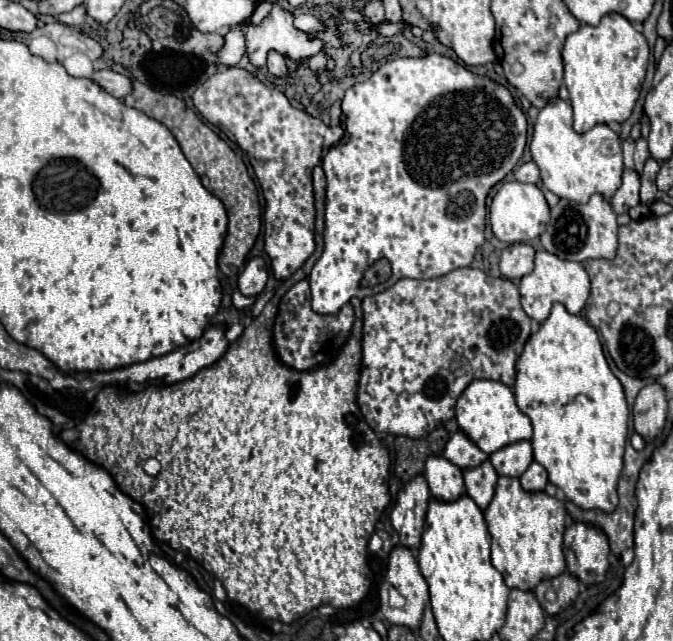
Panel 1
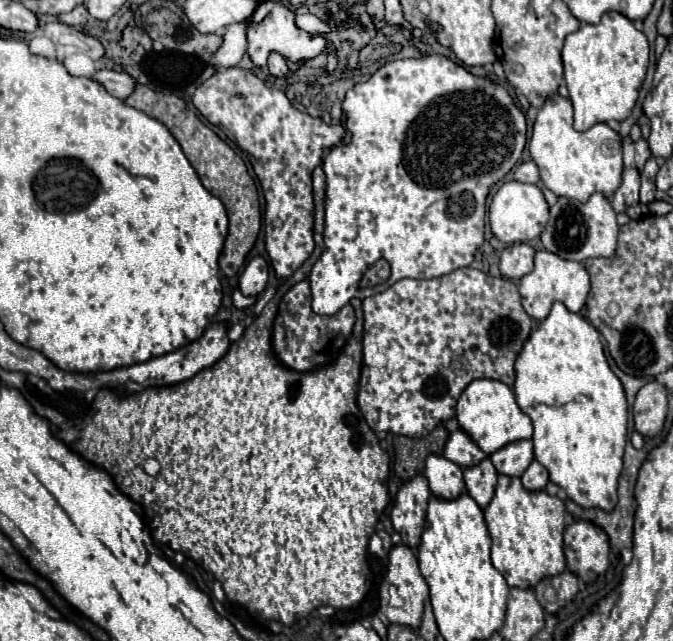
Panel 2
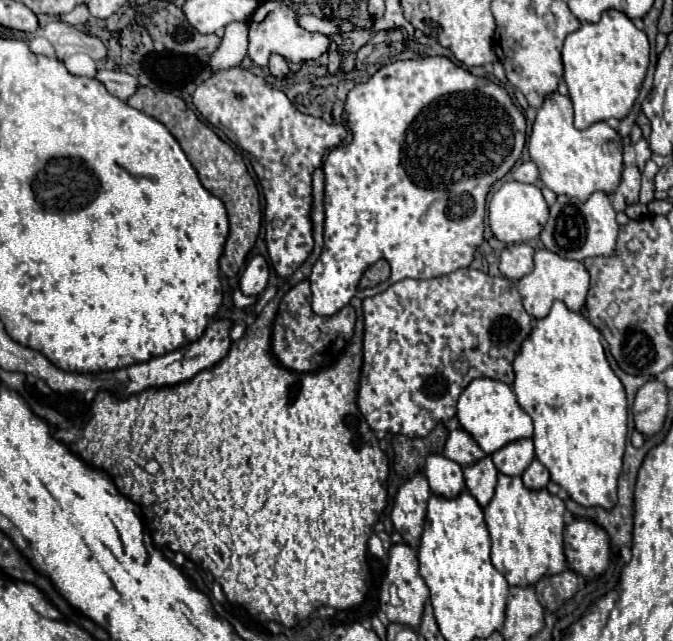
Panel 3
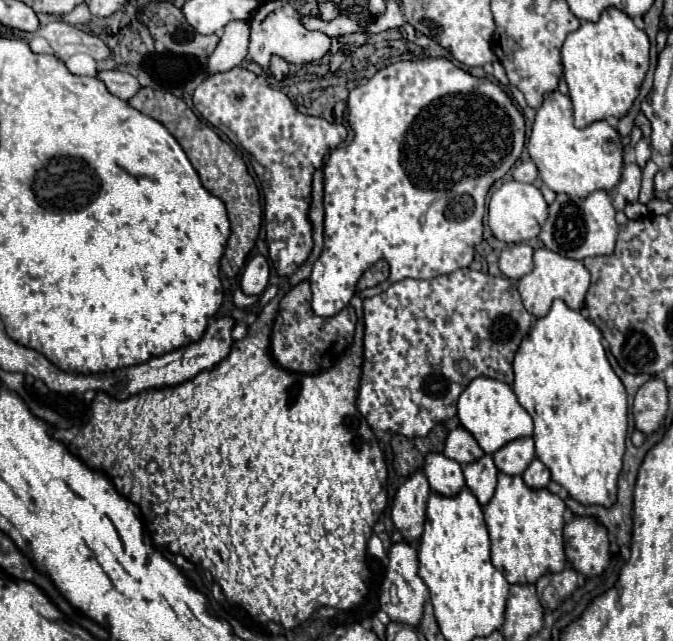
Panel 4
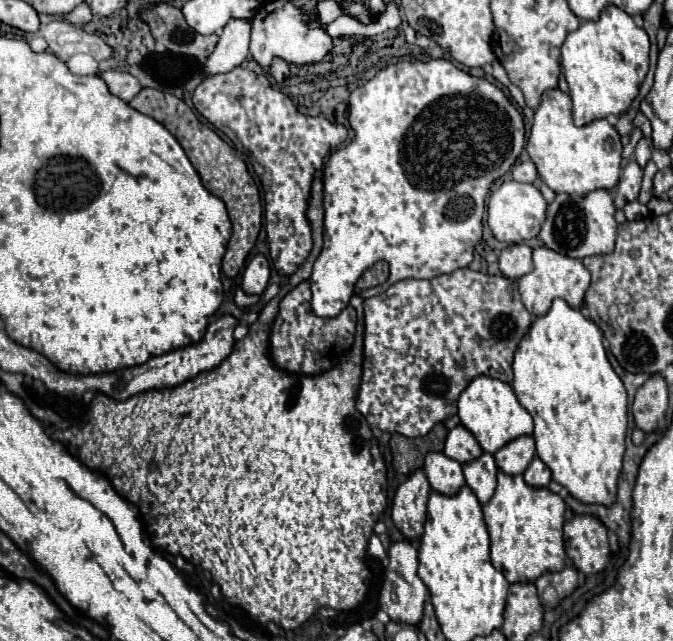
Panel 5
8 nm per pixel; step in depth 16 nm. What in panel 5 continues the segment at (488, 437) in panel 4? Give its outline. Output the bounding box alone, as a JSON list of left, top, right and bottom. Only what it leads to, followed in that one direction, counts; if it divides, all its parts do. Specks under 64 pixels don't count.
[458,376,534,454]

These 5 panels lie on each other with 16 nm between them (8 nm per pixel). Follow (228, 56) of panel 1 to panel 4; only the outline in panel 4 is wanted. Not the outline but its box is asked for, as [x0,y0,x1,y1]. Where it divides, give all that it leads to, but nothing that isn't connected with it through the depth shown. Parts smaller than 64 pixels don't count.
[206,20,250,74]

